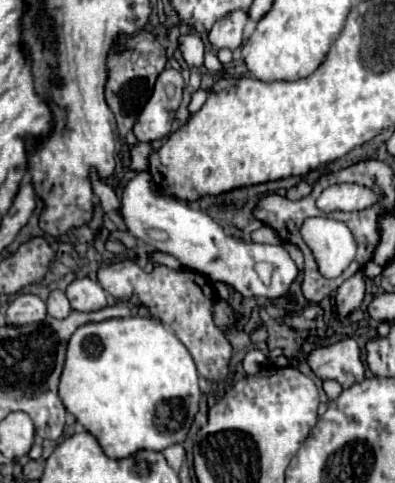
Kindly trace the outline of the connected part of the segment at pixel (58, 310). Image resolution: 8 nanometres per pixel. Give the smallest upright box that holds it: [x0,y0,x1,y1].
[46,291,72,319]

